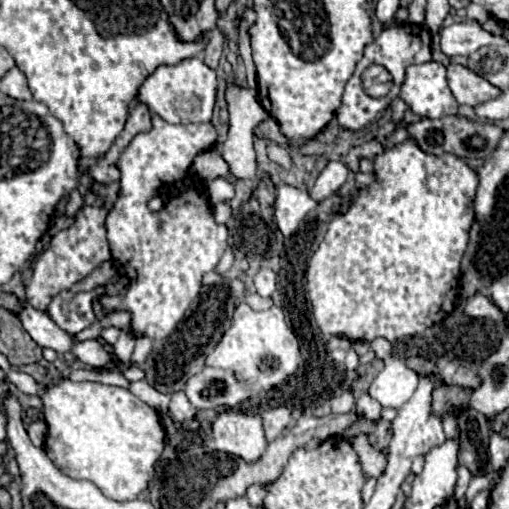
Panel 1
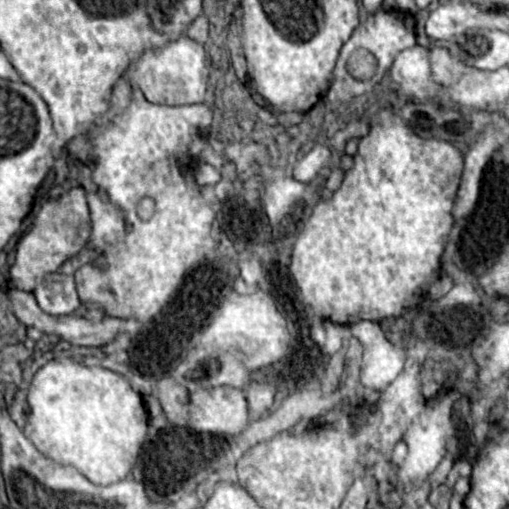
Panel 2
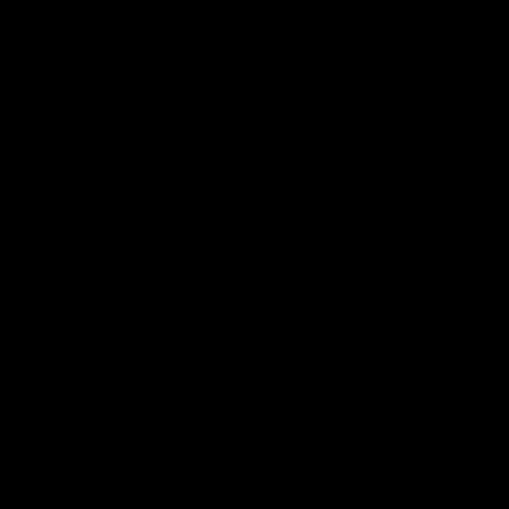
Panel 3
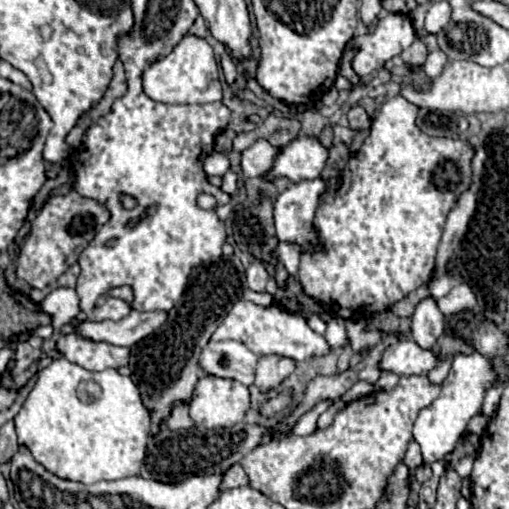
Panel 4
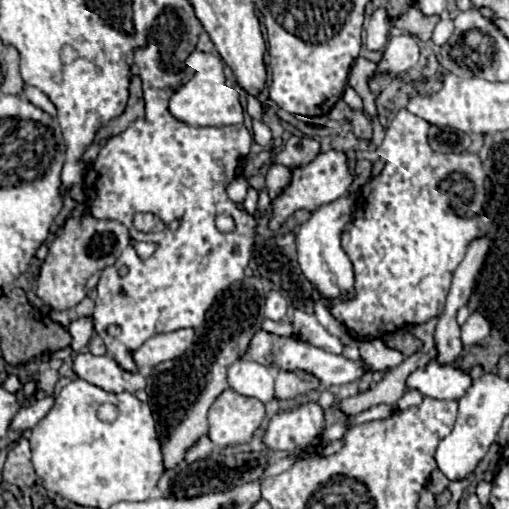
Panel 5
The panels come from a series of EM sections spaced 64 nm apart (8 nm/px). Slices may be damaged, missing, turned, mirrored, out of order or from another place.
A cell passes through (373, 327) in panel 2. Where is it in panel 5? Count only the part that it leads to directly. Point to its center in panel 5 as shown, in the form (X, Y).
(437, 382)

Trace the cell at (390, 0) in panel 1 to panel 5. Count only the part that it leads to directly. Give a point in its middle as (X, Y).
(380, 24)

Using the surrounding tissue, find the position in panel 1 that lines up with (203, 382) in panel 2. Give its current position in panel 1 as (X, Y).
(219, 400)

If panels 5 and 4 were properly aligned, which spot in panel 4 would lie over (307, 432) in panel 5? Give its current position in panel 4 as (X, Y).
(289, 409)

